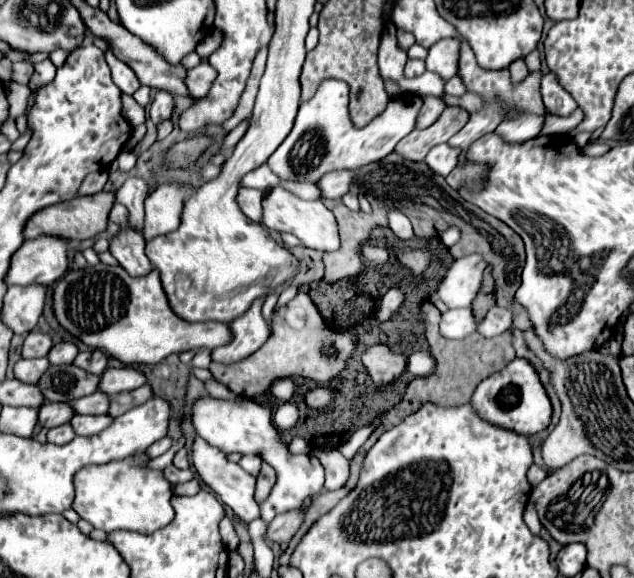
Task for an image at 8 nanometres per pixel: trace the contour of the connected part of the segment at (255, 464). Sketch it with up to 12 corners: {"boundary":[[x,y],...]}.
{"boundary":[[245,455],[239,465],[253,477],[261,471],[261,457]]}

